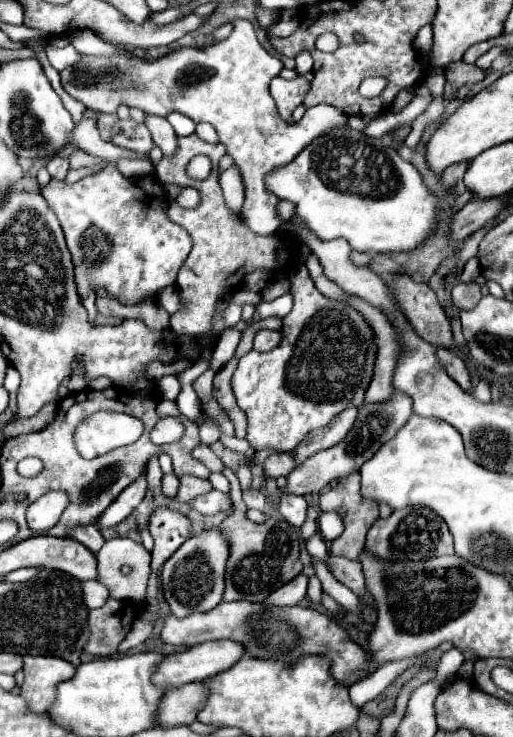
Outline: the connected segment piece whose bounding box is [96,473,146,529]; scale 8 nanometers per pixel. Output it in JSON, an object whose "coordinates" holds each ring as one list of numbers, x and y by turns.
{"coordinates":[[146,473,140,479,136,479,132,485,128,485,118,495,118,499,114,499,110,503,110,507,98,517,96,527,98,529,108,529,108,527,114,527,120,521,124,521,138,507,138,503,144,499,144,493,146,493]]}

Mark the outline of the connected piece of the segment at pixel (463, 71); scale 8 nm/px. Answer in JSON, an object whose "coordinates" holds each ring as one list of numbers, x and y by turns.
{"coordinates":[[452,63,446,67,446,91,444,99,452,101,456,91,466,83,478,83,486,77,488,71,478,69,476,65,464,65,464,63]]}

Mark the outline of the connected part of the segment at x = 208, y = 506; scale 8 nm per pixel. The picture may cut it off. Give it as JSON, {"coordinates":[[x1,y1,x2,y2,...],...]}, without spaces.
{"coordinates":[[212,489,210,493,206,493,206,495,202,495,202,497,196,497,196,499,190,503,190,507,192,507,194,511,202,513,202,515,214,515,214,513,218,513,218,511,228,509,228,507,230,507,230,499,228,499,224,493]]}

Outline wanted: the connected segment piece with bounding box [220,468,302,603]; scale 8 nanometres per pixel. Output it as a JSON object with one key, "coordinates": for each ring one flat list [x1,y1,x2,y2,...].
{"coordinates":[[224,468,222,474,230,482,231,500,234,505,234,515,222,521,220,529,230,541,230,559,226,573,226,591,224,601,246,599,252,603,262,603,274,589,292,581,296,573,302,571,300,561,300,531,284,519,268,517,266,523,258,525,246,519,247,506,243,502,242,489,234,471]]}

